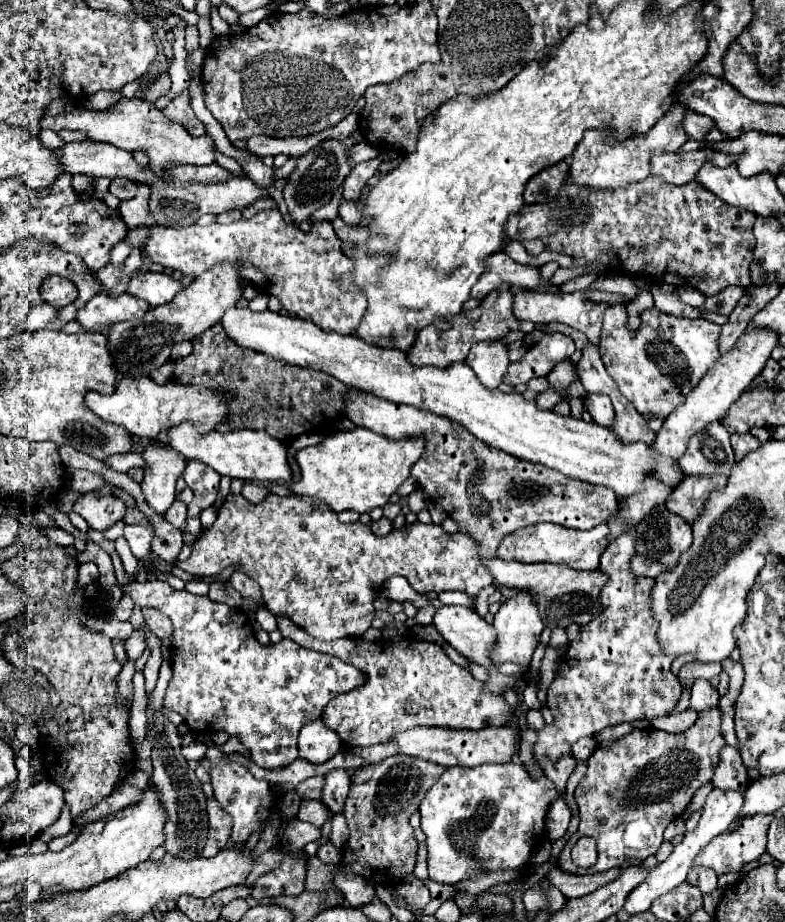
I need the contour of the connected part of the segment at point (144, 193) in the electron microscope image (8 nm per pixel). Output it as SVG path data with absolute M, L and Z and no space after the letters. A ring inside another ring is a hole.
M136 186L138 194L132 200L126 200L120 204L122 218L126 218L128 228L134 226L154 226L156 222L150 218L148 200L150 200L150 188L148 186Z

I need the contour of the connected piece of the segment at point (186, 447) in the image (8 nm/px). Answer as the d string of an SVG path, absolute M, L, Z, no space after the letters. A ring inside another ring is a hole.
M190 422L170 430L170 442L174 450L184 454L188 460L198 458L212 466L220 476L240 480L292 480L292 470L286 460L286 446L266 432L256 430L234 430L234 432L208 432L200 434Z

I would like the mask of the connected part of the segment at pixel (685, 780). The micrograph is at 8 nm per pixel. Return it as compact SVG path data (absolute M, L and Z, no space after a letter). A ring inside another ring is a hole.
M710 708L698 716L698 720L686 730L678 734L668 734L656 728L642 728L642 730L632 730L630 734L608 742L604 746L598 746L594 754L588 758L588 770L586 776L580 780L574 798L580 808L580 826L578 830L568 838L562 854L560 854L560 868L570 874L596 874L596 872L606 872L614 866L624 866L630 860L642 862L648 856L656 854L660 844L664 842L662 834L666 826L678 818L688 802L692 800L694 792L712 778L714 768L718 764L718 750L726 746L726 740L720 730L720 710ZM582 836L592 836L598 844L598 862L592 868L578 868L570 860L570 850L576 844L578 838Z

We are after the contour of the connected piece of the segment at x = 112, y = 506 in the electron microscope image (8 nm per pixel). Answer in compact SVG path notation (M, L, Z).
M84 494L76 500L74 512L80 514L90 528L106 530L120 522L126 514L126 504L114 494Z

